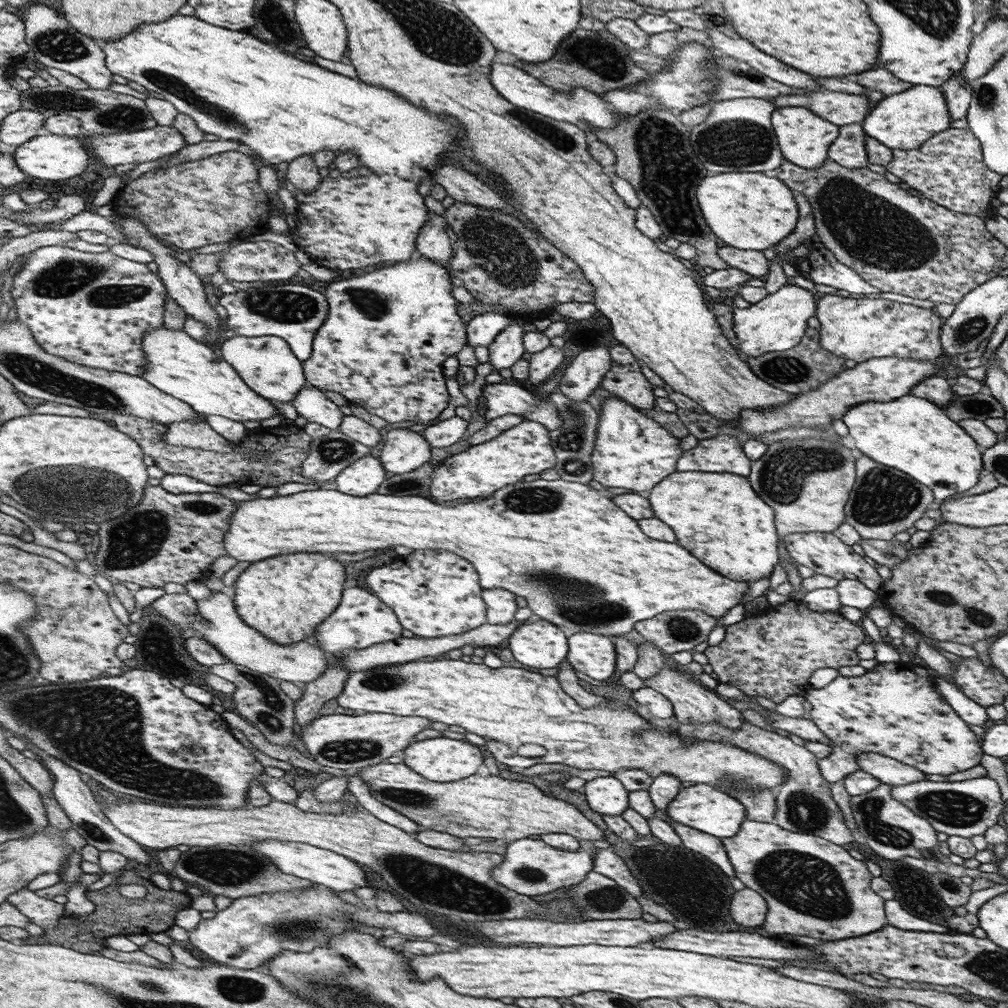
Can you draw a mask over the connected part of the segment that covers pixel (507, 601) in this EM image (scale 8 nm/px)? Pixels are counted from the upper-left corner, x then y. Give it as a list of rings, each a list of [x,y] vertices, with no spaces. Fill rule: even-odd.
[[[491,588],[483,589],[483,599],[487,605],[488,624],[508,624],[514,619],[514,614],[518,610],[515,594],[508,589]]]

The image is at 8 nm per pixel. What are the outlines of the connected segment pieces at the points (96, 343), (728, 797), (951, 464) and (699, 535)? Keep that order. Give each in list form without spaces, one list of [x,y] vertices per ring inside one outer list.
[[[45,246],[39,248],[36,252],[31,253],[30,258],[26,260],[20,272],[15,275],[13,287],[11,288],[15,304],[18,310],[18,319],[25,322],[35,334],[36,340],[42,345],[44,350],[56,356],[63,356],[72,363],[86,365],[92,368],[104,370],[114,370],[115,372],[127,373],[132,376],[144,375],[144,370],[148,367],[148,361],[143,351],[143,339],[147,330],[162,328],[164,325],[165,304],[167,304],[167,289],[163,284],[163,279],[156,276],[146,268],[146,263],[135,262],[122,258],[112,252],[84,252],[77,248],[64,246]]]
[[[709,784],[682,787],[668,805],[666,814],[668,814],[668,818],[678,821],[680,824],[691,826],[721,839],[736,835],[747,819],[747,811],[742,802],[736,800],[732,794]]]
[[[907,395],[888,402],[856,404],[854,408],[848,408],[848,412],[842,415],[841,419],[850,430],[855,446],[861,453],[880,464],[905,472],[928,486],[933,492],[935,506],[940,506],[950,496],[964,494],[975,487],[984,469],[982,449],[978,442],[961,425],[958,426],[958,422],[952,422],[946,414],[941,406],[935,405],[932,401]]]
[[[672,472],[672,476],[668,475],[664,484],[660,482],[656,485],[646,494],[646,498],[651,502],[656,518],[676,528],[676,536],[680,536],[678,544],[692,548],[692,552],[696,552],[696,556],[700,556],[700,560],[704,560],[708,568],[716,568],[716,572],[724,572],[724,576],[732,576],[732,580],[756,582],[760,578],[770,578],[774,566],[780,563],[774,512],[760,496],[756,496],[744,476],[728,472]]]

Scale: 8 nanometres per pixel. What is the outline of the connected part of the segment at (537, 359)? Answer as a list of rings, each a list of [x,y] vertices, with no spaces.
[[[548,345],[540,352],[532,353],[530,359],[529,382],[534,386],[542,386],[556,369],[564,364],[565,357],[562,348],[554,345]]]

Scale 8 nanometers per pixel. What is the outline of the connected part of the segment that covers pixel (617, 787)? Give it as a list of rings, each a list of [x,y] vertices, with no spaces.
[[[612,774],[586,781],[582,792],[588,806],[601,815],[622,815],[630,806],[629,790]]]

